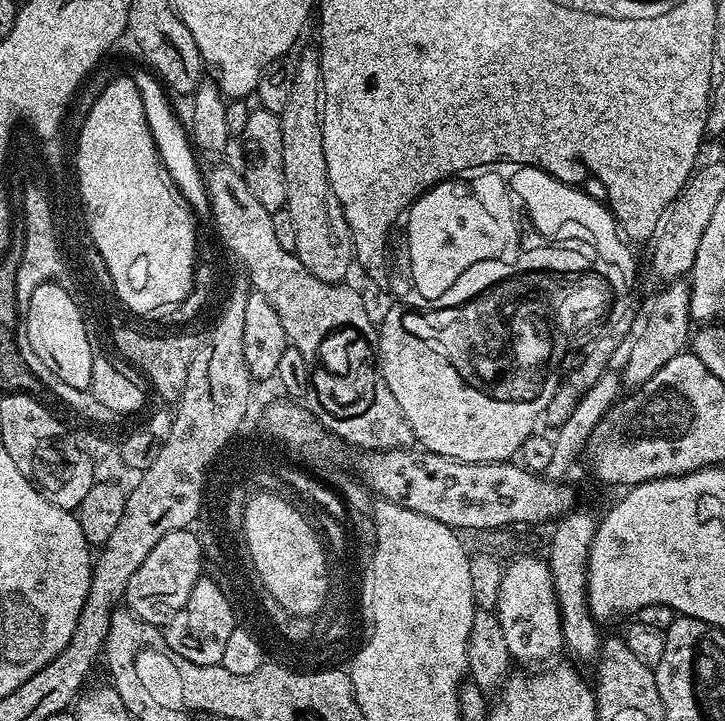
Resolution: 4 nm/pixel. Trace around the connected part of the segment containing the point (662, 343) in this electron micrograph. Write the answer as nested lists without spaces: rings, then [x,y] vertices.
[[[684,278],[674,280],[670,284],[663,285],[659,291],[660,293],[653,298],[648,313],[643,313],[644,325],[641,326],[640,333],[638,328],[627,345],[628,361],[625,362],[624,368],[622,367],[622,380],[632,390],[639,388],[654,374],[658,374],[658,370],[662,370],[662,366],[666,366],[670,358],[685,351],[690,344],[690,333],[693,331],[694,321],[690,314],[689,281]]]

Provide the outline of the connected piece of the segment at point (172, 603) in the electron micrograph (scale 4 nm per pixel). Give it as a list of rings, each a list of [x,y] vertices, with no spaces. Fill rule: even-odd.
[[[183,528],[177,532],[166,534],[150,554],[146,554],[146,562],[134,570],[134,578],[130,578],[128,589],[124,592],[124,600],[129,612],[140,620],[157,626],[167,625],[172,615],[182,606],[186,606],[186,598],[190,598],[190,590],[202,578],[198,569],[199,553],[196,544],[201,539],[197,533]]]

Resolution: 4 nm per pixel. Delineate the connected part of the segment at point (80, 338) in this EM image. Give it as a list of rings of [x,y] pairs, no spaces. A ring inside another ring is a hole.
[[[39,284],[26,298],[26,307],[22,312],[22,331],[30,337],[30,347],[42,358],[46,366],[50,366],[52,373],[66,386],[83,388],[85,390],[90,386],[90,366],[94,349],[92,349],[92,340],[88,337],[89,325],[86,323],[83,314],[78,306],[74,304],[74,299],[62,288],[61,285]]]

